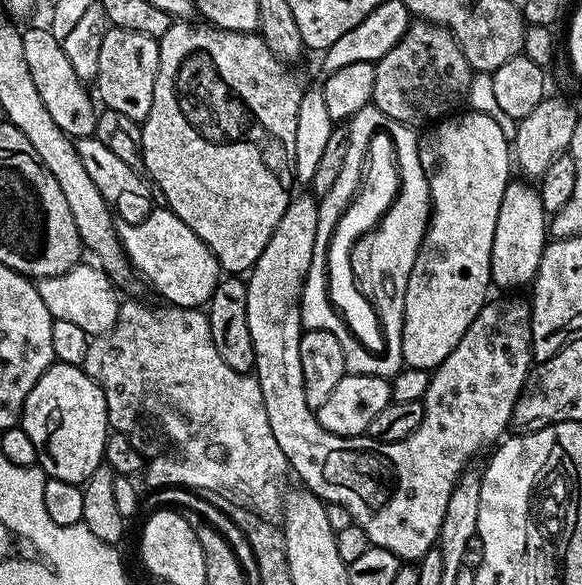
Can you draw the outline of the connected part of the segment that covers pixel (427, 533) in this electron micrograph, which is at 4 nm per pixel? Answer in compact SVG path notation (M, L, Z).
M312 193L299 194L290 201L287 212L283 212L283 220L279 220L275 232L271 232L271 240L267 240L263 256L259 256L253 269L248 271L245 282L247 329L251 331L251 344L255 344L253 370L263 392L267 424L271 424L271 432L275 432L279 448L283 448L283 456L289 462L292 473L301 477L300 485L304 489L316 494L326 504L342 506L353 517L350 518L352 525L367 532L370 546L387 548L387 552L395 552L395 556L402 560L420 560L437 545L443 515L447 513L447 500L451 500L455 484L472 463L469 461L480 452L481 446L492 447L506 433L504 430L510 429L513 409L535 362L531 344L531 306L521 298L486 301L477 318L471 320L471 328L463 332L463 340L459 340L455 352L451 352L451 356L447 356L447 360L432 371L423 399L423 420L411 436L398 442L380 442L368 436L335 436L319 424L303 392L303 363L299 360L299 340L303 333L300 301L305 280L310 277L313 268L315 232L319 232L319 202Z

